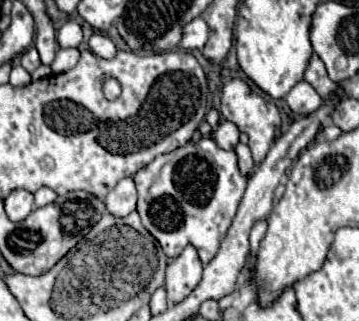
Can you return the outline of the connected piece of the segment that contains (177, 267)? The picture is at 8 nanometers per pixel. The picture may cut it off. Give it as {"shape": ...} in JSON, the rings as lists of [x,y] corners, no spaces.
{"shape":[[[187,246],[169,266],[167,266],[167,296],[171,302],[185,300],[201,282],[203,264],[199,260],[199,254],[193,246]]]}

